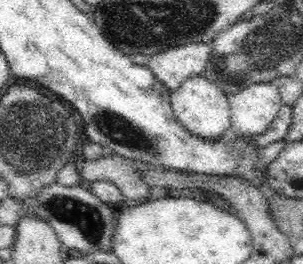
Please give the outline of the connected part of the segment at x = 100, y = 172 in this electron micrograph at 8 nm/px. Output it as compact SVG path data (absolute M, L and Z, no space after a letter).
M101 155L99 158L86 160L79 175L87 182L101 182L101 180L112 182L125 199L139 198L142 201L149 199L150 187L138 177L135 166L122 156Z

